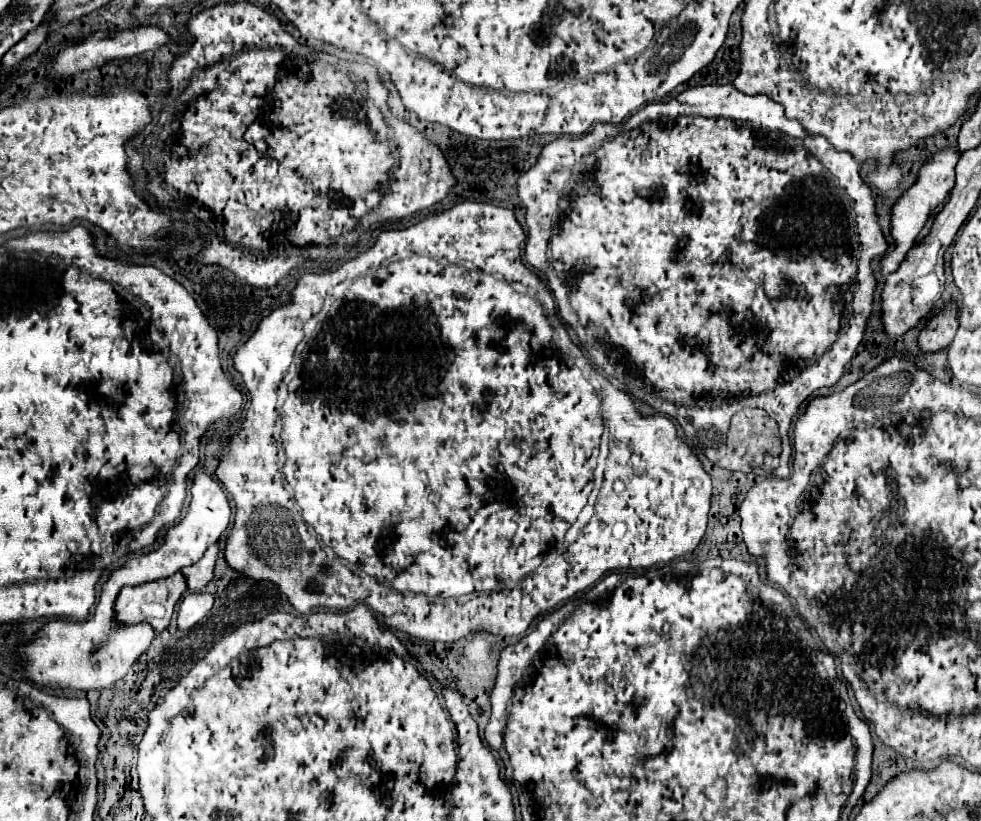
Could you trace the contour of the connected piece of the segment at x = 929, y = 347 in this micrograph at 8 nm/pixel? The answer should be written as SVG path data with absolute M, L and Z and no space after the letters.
M947 308L943 314L931 318L919 334L919 350L933 354L947 348L957 332L955 310Z

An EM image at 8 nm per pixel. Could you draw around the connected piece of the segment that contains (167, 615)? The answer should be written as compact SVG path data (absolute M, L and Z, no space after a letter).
M177 572L177 574L169 576L169 578L163 578L163 580L141 584L141 586L127 586L117 596L115 620L121 626L131 626L131 624L147 622L147 624L153 626L155 632L163 632L169 626L169 620L171 620L171 614L175 610L175 604L179 602L179 598L181 598L181 594L185 590L187 590L187 584L185 584L181 572Z

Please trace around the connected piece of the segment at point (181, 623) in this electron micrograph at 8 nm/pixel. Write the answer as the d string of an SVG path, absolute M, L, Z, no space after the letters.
M193 592L183 598L179 604L177 612L177 628L179 630L189 630L193 628L213 606L213 594L203 594L203 592Z

